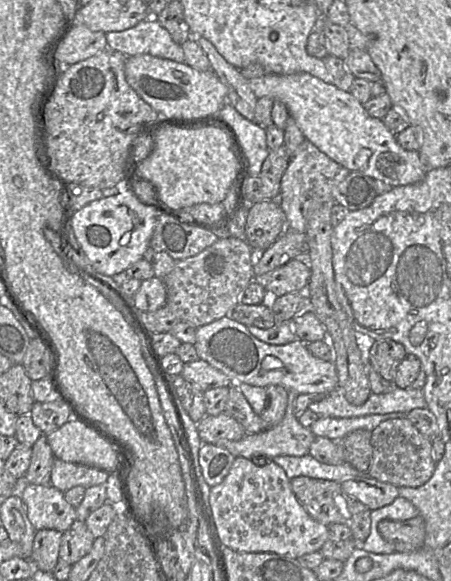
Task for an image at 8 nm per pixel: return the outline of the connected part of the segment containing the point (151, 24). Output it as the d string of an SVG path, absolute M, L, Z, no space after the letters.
M147 18L124 31L106 33L106 40L107 49L119 51L126 56L149 54L185 63L181 45L173 41L169 32L156 18Z

